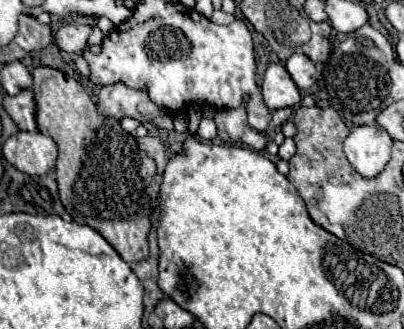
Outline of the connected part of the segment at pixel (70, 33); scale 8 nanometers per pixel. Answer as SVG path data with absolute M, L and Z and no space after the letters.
M63 24L55 30L55 42L63 52L83 52L87 46L89 34L91 34L89 26Z

